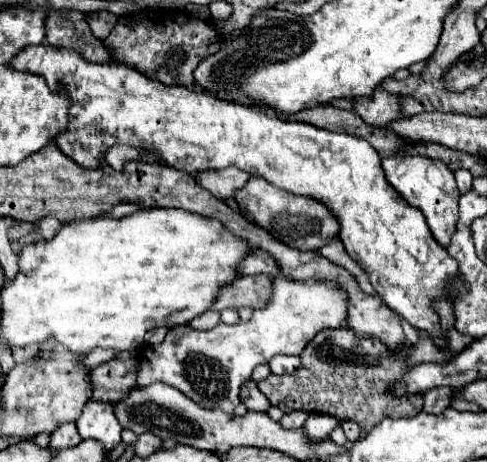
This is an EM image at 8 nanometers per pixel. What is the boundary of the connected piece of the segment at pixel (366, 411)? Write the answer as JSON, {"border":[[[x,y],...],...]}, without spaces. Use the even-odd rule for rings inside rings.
{"border":[[[349,327],[323,329],[317,333],[305,351],[301,353],[301,367],[291,375],[269,375],[257,385],[265,393],[271,405],[279,407],[283,413],[309,411],[327,413],[337,419],[355,421],[361,427],[361,435],[367,435],[385,417],[403,417],[423,411],[423,395],[393,395],[385,391],[393,379],[401,379],[401,371],[415,367],[407,361],[409,343],[389,349],[385,343],[373,337],[357,337]],[[337,335],[337,351],[335,351]],[[401,403],[401,407],[391,407]]]}

